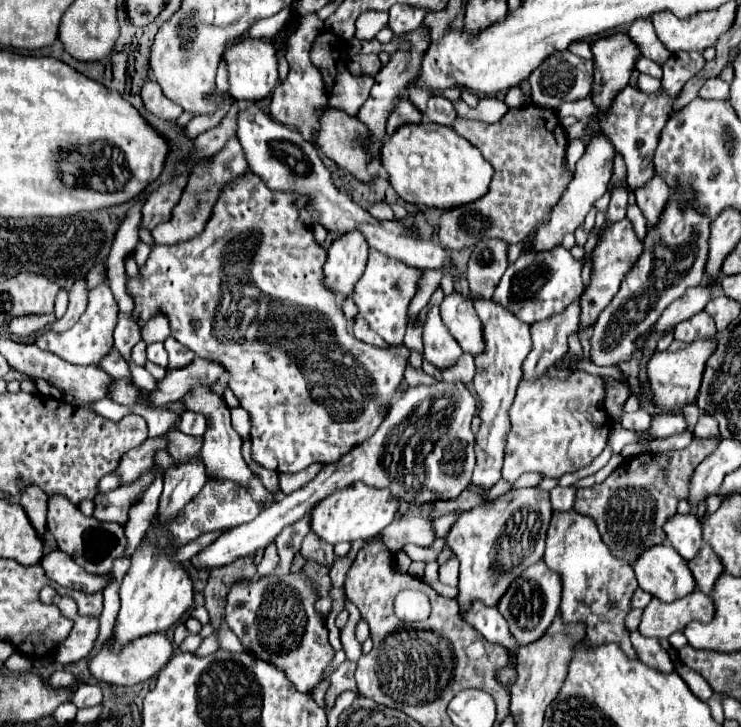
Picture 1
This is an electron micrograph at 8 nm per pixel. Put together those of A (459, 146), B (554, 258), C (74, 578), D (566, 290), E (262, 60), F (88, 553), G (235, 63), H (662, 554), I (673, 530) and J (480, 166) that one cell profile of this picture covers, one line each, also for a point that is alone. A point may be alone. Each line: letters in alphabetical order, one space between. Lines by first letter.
A J
B D
C
E G
F
H
I

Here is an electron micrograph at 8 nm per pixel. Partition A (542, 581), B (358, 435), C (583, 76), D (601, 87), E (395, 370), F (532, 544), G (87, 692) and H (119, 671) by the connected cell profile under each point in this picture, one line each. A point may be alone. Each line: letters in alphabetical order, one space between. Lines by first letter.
A
B E
C
D
F
G
H

